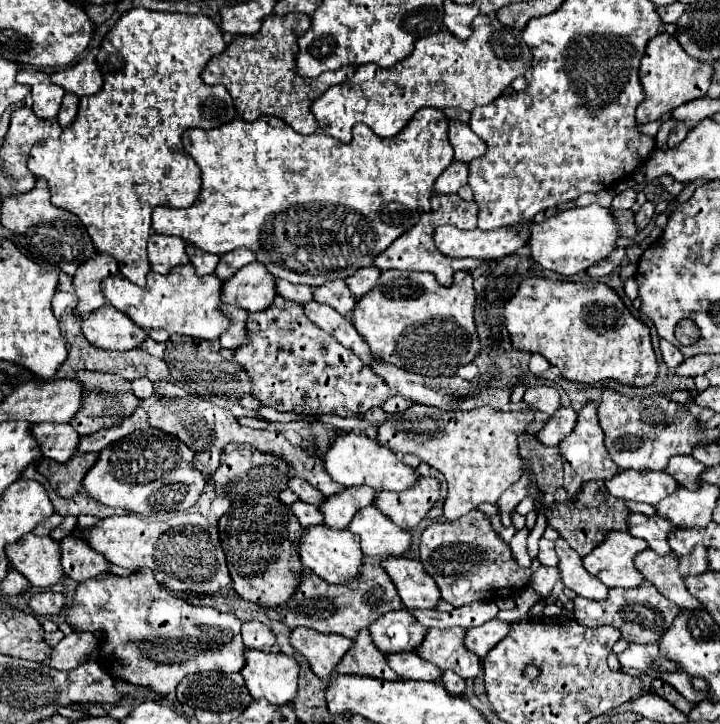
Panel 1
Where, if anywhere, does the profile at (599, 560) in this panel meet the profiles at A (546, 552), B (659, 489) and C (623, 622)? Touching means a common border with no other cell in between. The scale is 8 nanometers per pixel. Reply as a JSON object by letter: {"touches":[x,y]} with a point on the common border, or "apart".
{"A":"apart","B":"apart","C":{"touches":[626,588]}}

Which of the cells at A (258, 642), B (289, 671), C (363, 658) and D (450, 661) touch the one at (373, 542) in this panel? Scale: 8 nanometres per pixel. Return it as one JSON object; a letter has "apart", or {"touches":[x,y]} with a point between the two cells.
{"A":"apart","B":"apart","C":"apart","D":"apart"}

